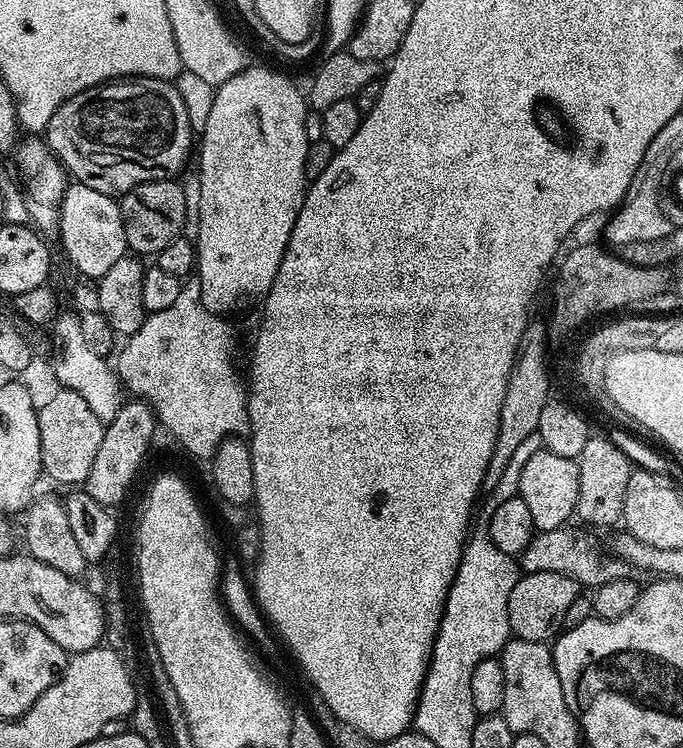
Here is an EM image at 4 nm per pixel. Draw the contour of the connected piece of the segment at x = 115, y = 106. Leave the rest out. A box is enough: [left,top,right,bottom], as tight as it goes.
[46,76,194,198]

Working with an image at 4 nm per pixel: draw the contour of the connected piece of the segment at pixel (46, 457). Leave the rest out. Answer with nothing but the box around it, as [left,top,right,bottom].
[36,387,106,486]

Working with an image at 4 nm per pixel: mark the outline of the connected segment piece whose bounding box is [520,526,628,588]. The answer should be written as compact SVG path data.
M569 527L554 531L539 532L531 540L530 546L520 555L521 569L525 573L562 573L572 577L588 588L605 585L627 576L628 566L619 557L602 552L601 548L584 534L578 534Z

